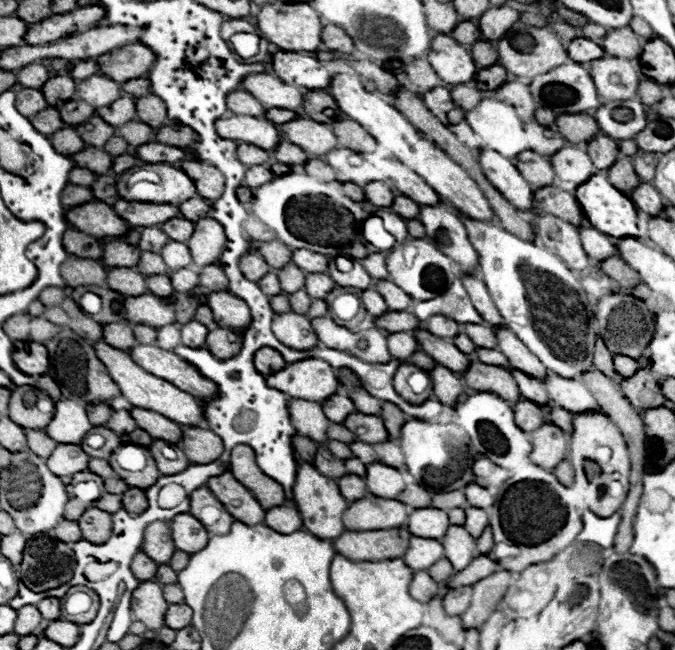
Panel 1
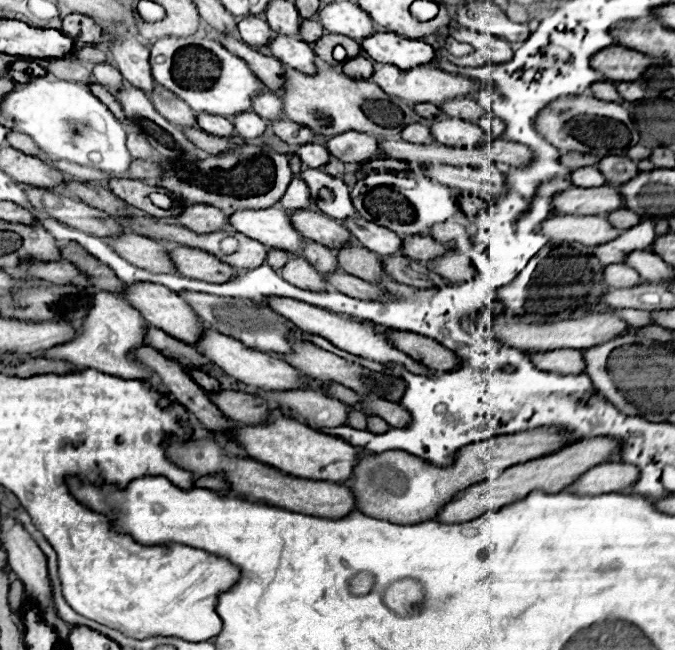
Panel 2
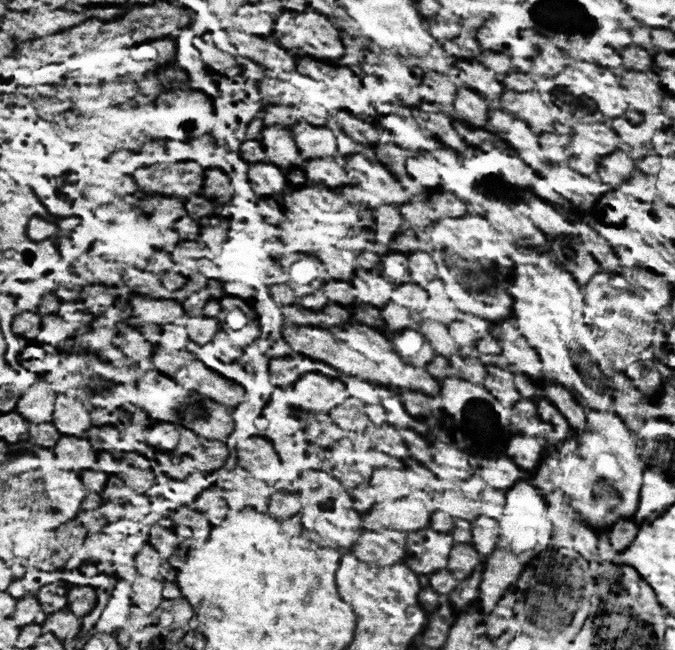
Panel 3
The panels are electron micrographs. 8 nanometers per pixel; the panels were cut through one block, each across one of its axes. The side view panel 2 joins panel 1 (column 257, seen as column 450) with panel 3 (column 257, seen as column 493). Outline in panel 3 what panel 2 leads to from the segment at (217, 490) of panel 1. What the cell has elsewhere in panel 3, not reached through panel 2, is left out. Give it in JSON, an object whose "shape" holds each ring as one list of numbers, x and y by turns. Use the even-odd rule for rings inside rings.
{"shape":[[232,470,224,482,216,484,216,490,234,510,242,510,250,506,260,512,268,512,272,486,264,480,254,478,246,470]]}

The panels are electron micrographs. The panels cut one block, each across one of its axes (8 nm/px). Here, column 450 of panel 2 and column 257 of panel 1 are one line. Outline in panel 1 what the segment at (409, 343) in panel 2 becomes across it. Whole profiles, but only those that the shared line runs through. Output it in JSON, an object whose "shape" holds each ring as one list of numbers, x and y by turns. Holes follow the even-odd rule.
{"shape":[[260,348,254,354,254,366,256,366,256,370,262,370,264,376,268,376,272,372,280,372,286,366,286,362,282,360,282,356,276,350]]}

